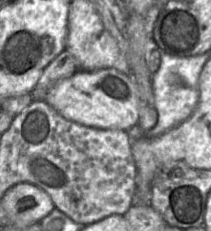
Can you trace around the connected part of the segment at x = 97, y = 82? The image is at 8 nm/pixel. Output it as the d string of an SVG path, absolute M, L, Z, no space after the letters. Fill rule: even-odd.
M114 68L95 71L79 69L55 85L44 101L65 119L97 129L128 131L139 120L139 90L132 73L125 74Z

